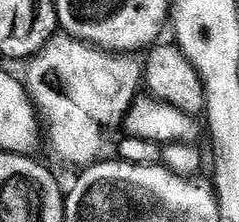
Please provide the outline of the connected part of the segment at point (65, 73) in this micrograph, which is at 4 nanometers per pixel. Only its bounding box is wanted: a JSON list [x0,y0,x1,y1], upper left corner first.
[21,31,145,167]

